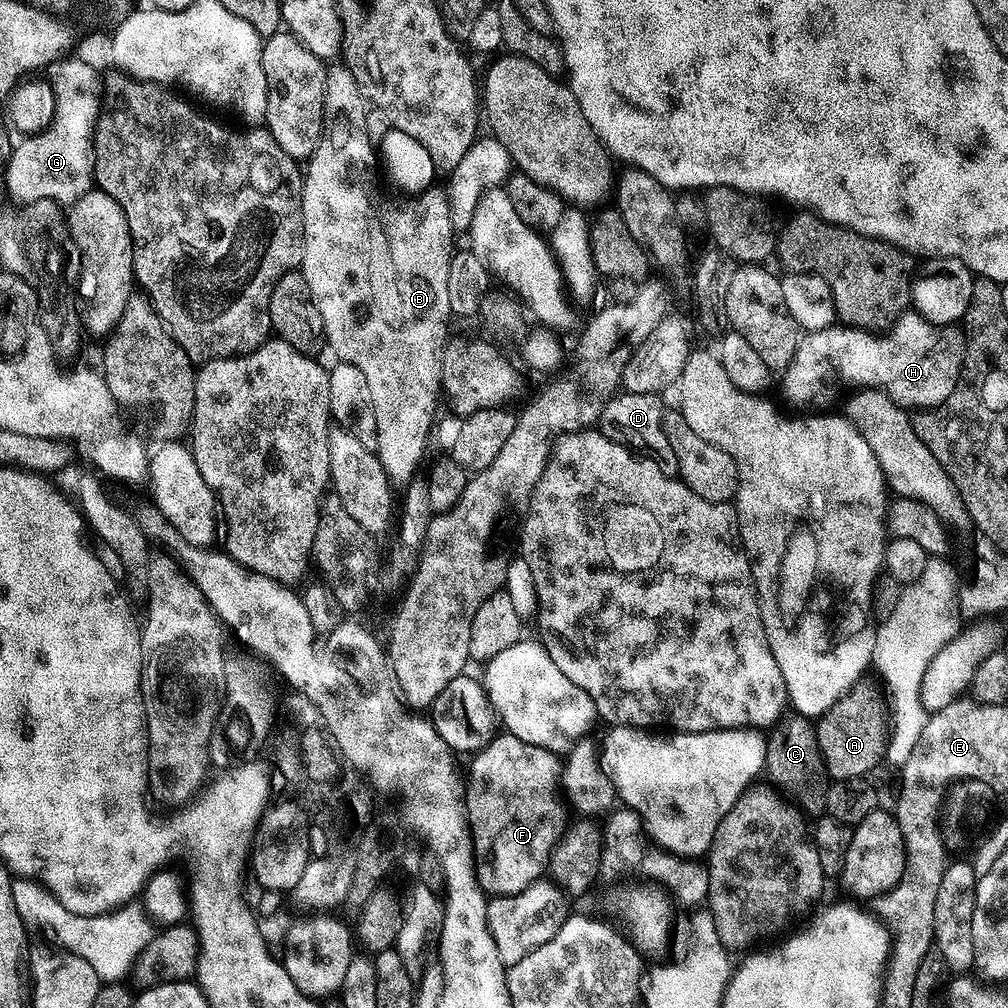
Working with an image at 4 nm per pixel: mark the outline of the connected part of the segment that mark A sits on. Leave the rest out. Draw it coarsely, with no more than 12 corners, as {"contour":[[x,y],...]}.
{"contour":[[855,684],[815,721],[833,781],[885,763],[890,704]]}

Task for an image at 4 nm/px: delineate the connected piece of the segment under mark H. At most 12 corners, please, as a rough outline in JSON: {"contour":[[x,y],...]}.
{"contour":[[915,310],[896,336],[807,333],[784,369],[796,410],[836,400],[836,367],[905,410],[939,408],[966,337]]}

